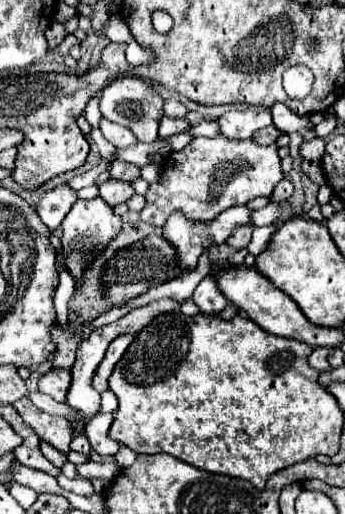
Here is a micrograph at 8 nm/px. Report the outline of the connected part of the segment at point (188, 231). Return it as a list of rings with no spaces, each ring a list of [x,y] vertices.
[[[243,205],[229,207],[227,211],[223,211],[223,215],[217,215],[211,223],[191,223],[191,219],[183,219],[183,215],[179,215],[175,211],[175,215],[171,215],[171,219],[167,219],[167,223],[163,225],[163,237],[177,249],[179,267],[193,271],[197,267],[199,255],[205,251],[205,245],[211,247],[211,245],[225,243],[227,237],[231,235],[231,231],[243,223],[251,223],[251,209],[247,209]]]

